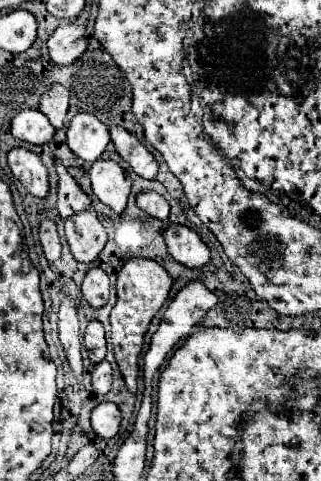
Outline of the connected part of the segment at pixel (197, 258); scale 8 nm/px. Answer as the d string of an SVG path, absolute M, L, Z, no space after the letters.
M170 225L166 229L166 247L168 253L186 267L202 267L210 261L210 249L206 243L186 225Z

